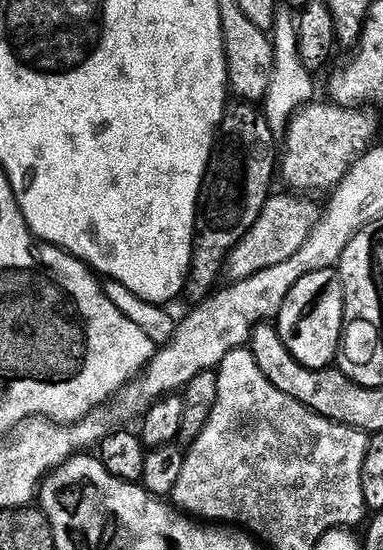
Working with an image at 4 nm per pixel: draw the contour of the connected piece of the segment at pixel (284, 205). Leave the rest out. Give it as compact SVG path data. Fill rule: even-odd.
M294 192L286 194L275 193L264 204L256 224L248 232L240 244L230 253L226 261L225 273L235 282L240 282L250 276L256 276L256 272L264 272L264 268L273 268L275 264L284 264L291 256L296 256L300 248L304 248L306 241L310 239L315 226L320 221L320 206L309 202L309 197L299 196Z

